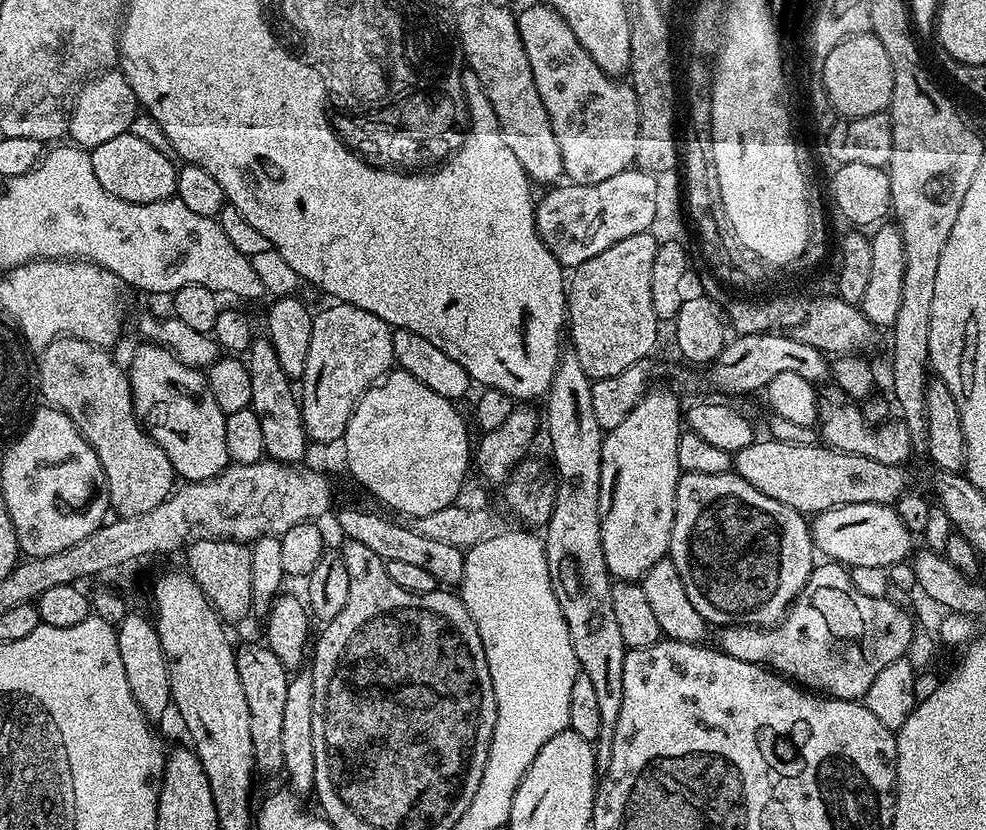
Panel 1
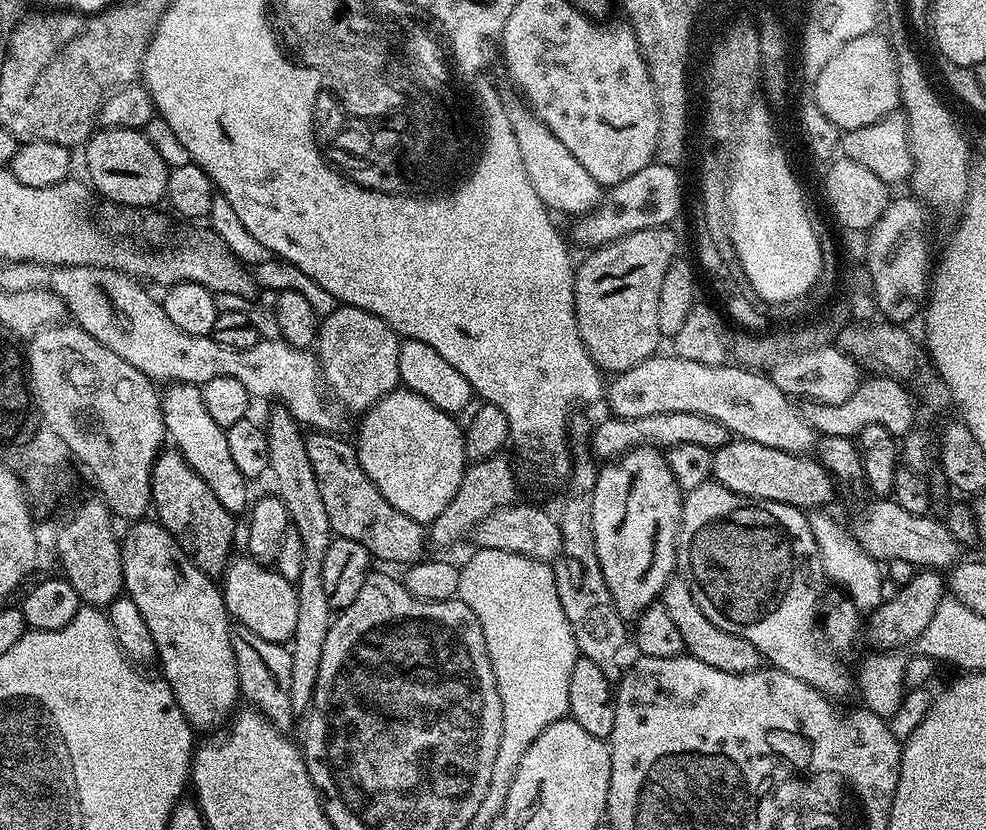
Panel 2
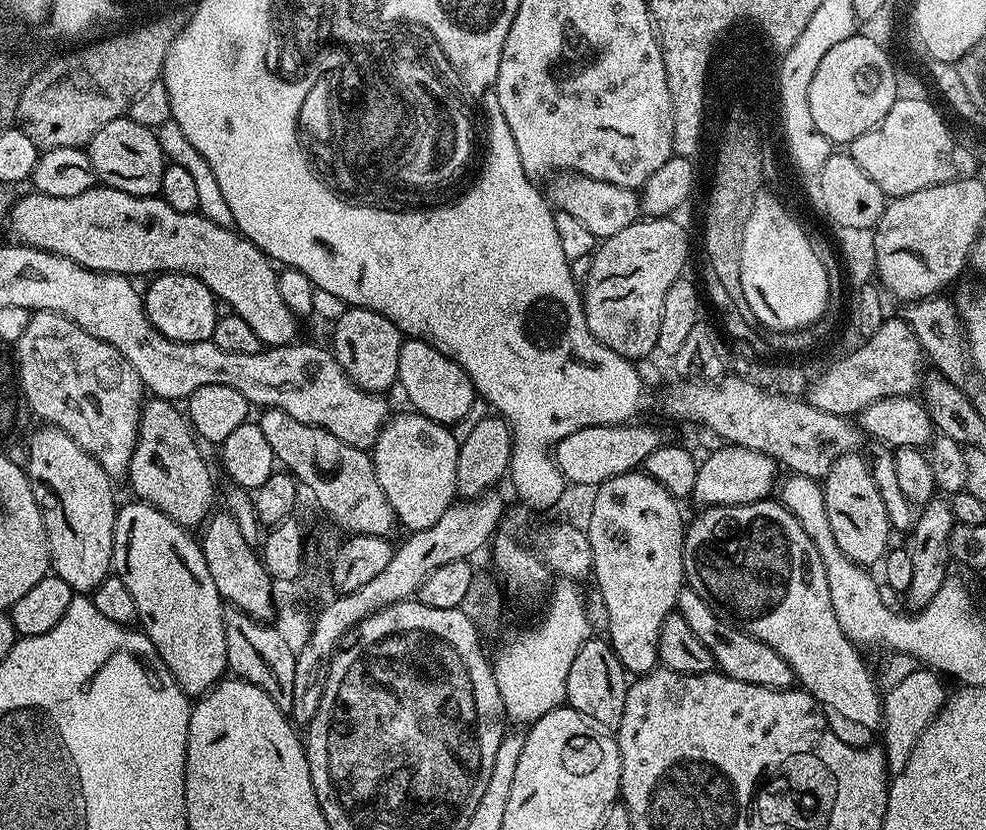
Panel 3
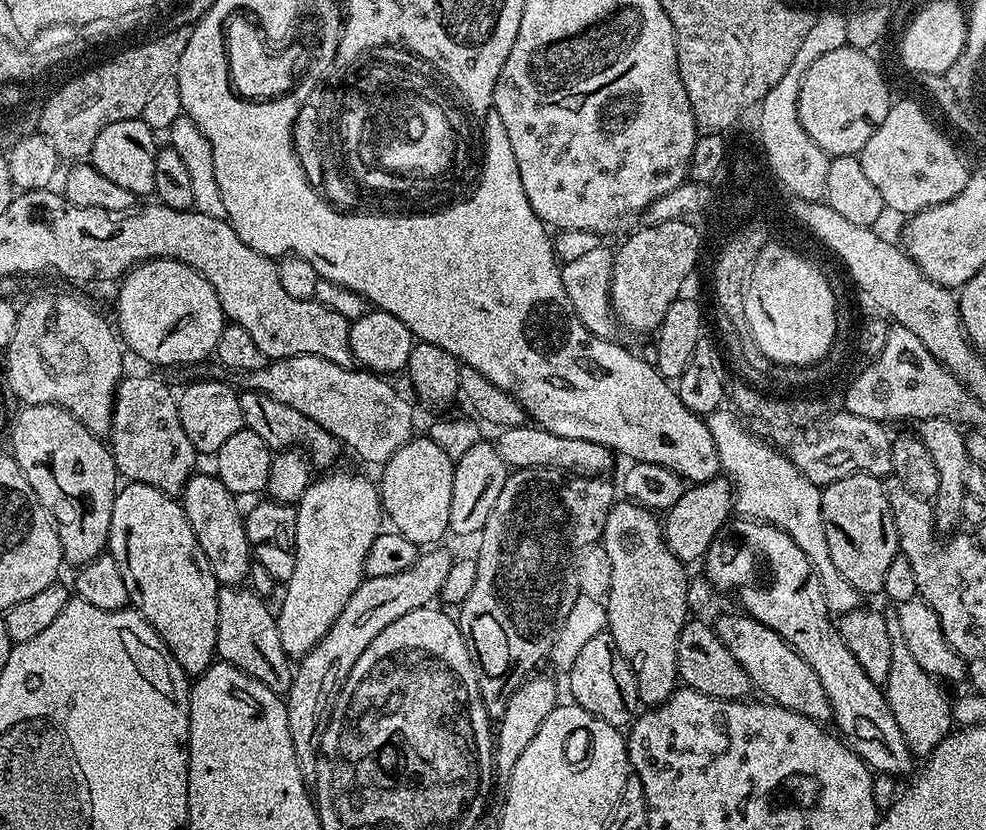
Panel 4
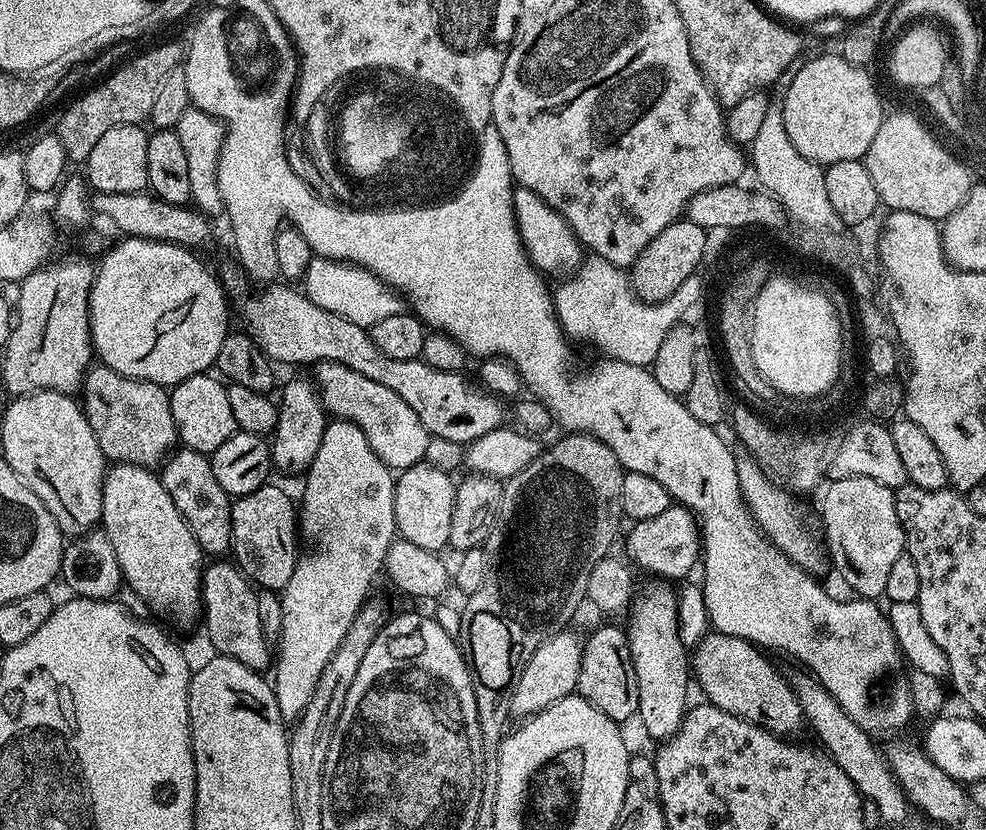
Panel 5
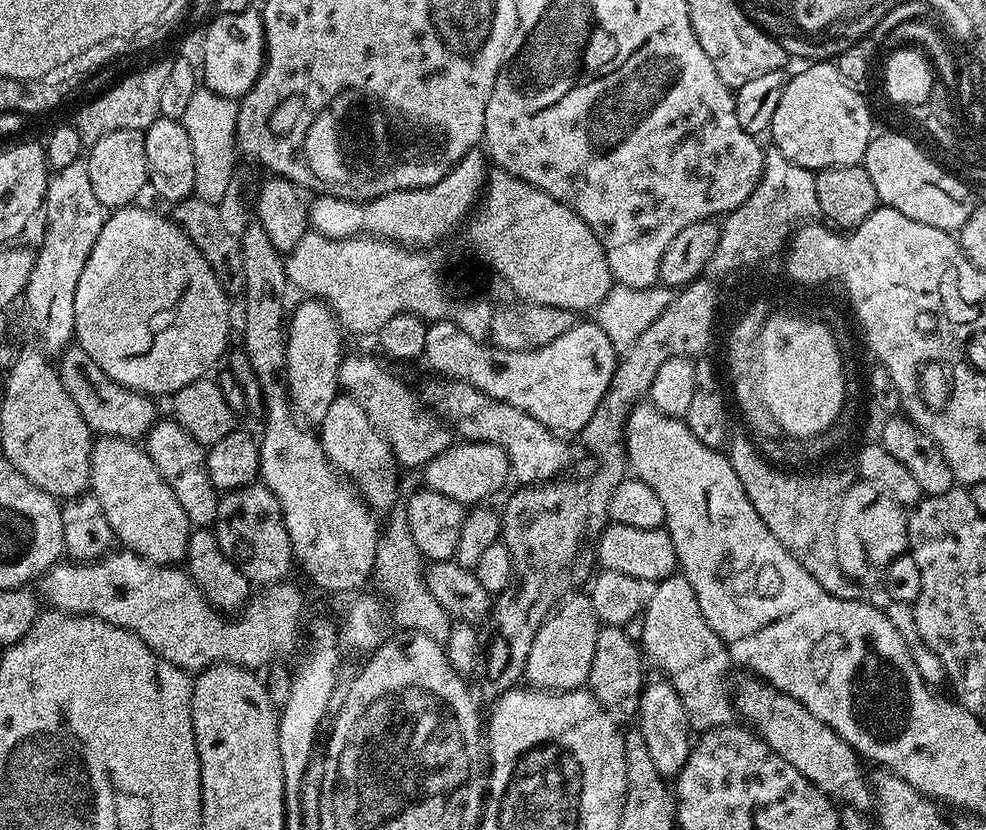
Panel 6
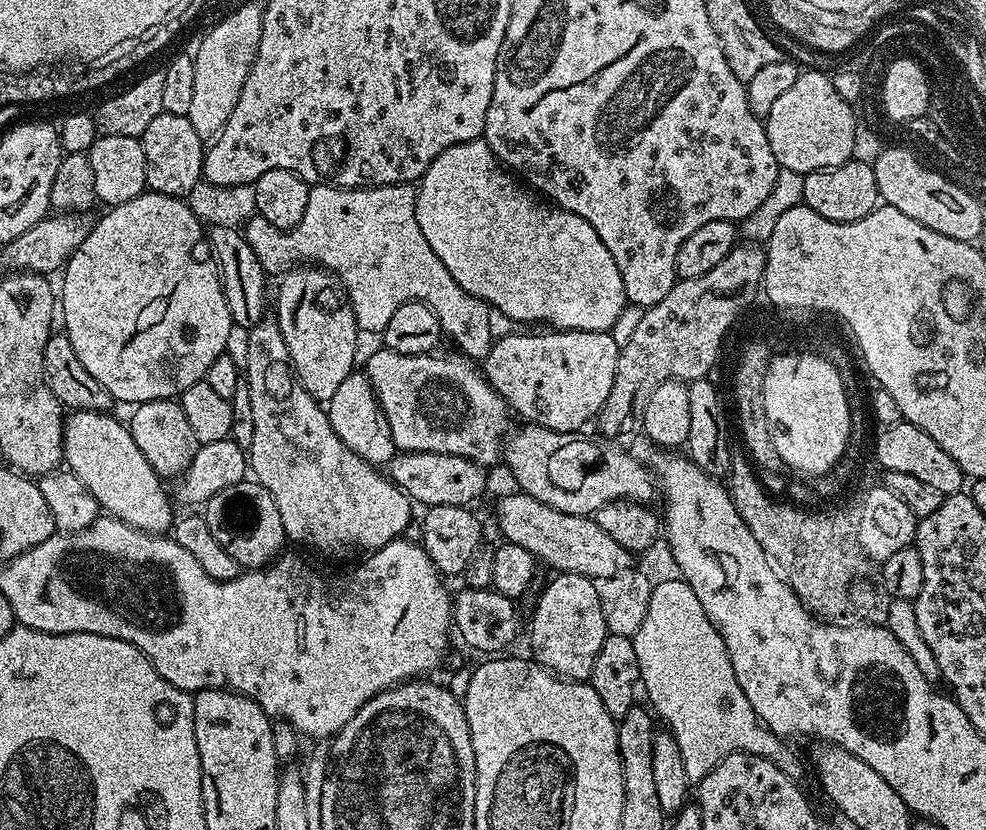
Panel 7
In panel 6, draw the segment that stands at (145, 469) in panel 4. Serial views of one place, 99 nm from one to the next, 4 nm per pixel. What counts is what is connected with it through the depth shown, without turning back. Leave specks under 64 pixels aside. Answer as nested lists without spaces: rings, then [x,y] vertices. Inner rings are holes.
[[[69,346],[59,353],[58,371],[62,386],[66,386],[66,394],[74,398],[74,406],[78,406],[78,414],[86,422],[86,426],[97,436],[118,436],[121,440],[131,440],[133,442],[143,441],[152,425],[158,419],[158,413],[154,405],[153,397],[146,396],[142,392],[135,392],[110,378],[78,346]]]

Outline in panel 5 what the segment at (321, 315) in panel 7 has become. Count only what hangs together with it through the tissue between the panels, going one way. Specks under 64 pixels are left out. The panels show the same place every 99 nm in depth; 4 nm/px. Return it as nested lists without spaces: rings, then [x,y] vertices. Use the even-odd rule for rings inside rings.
[[[311,379],[290,381],[278,396],[276,426],[270,436],[273,469],[277,473],[307,470],[314,462],[314,454],[318,454],[318,446],[322,446],[324,427],[329,422],[315,383]]]

